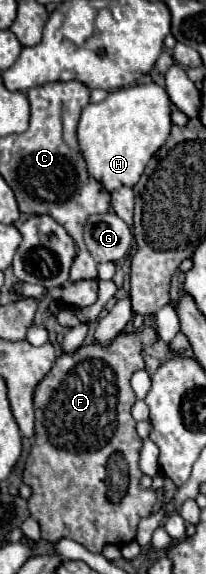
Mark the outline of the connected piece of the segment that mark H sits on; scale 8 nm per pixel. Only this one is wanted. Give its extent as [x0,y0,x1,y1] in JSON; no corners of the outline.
[77,83,171,191]

